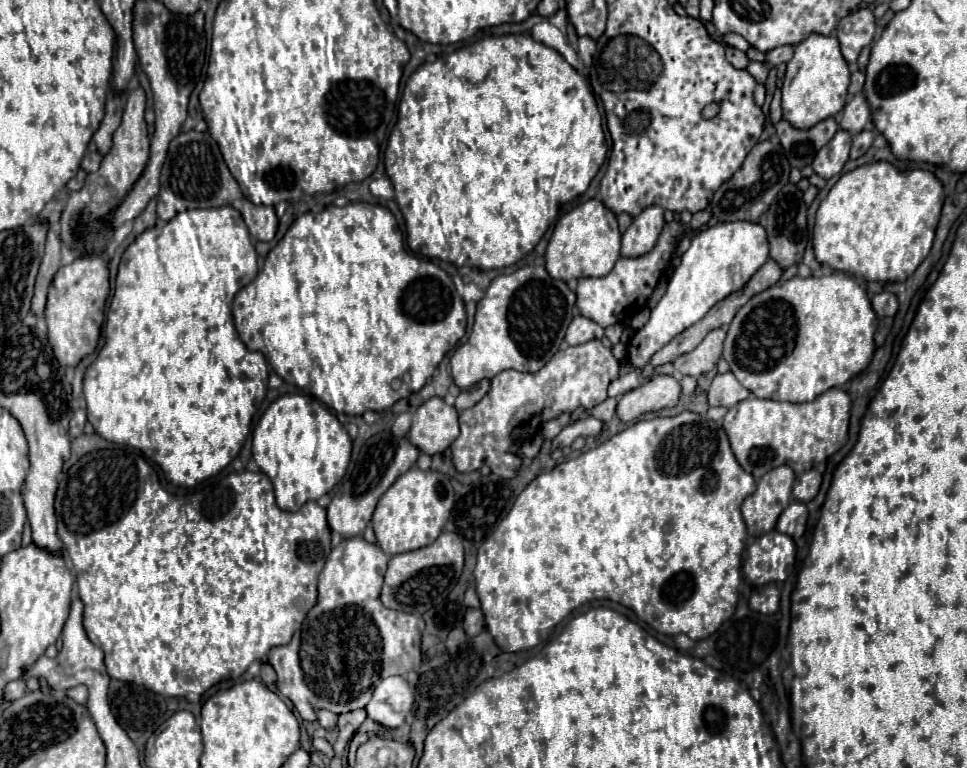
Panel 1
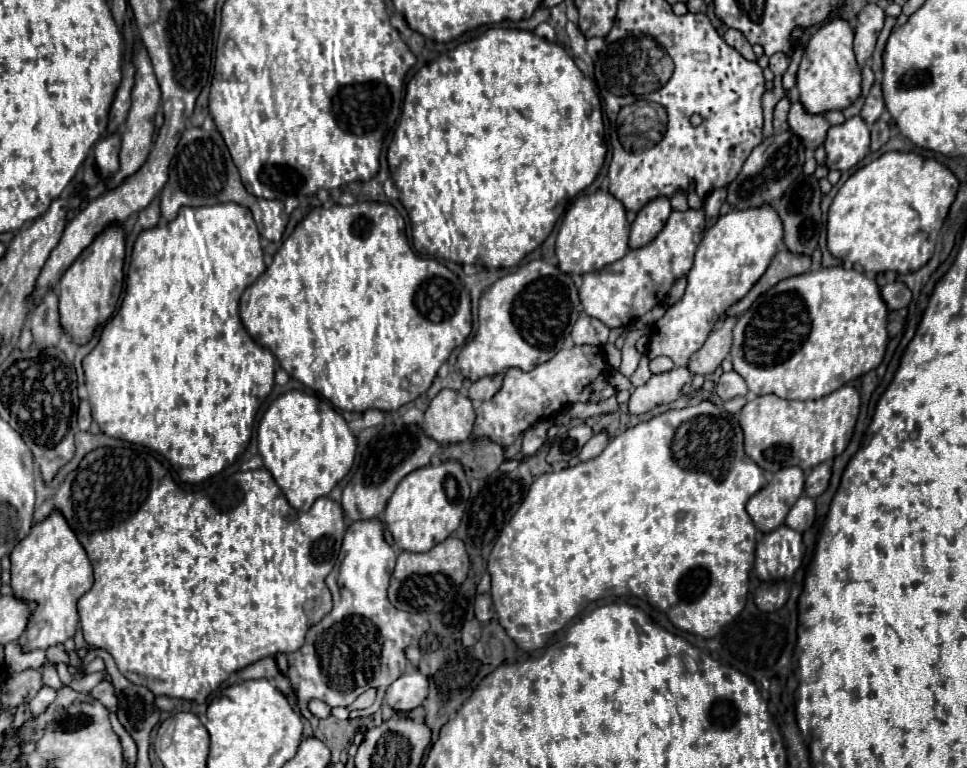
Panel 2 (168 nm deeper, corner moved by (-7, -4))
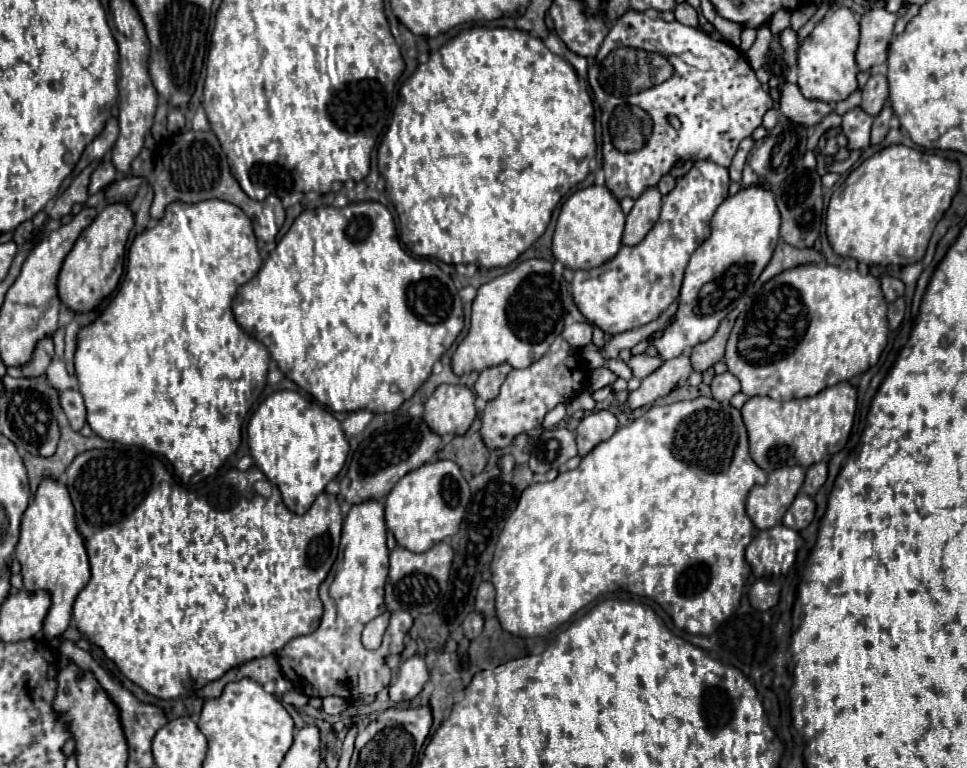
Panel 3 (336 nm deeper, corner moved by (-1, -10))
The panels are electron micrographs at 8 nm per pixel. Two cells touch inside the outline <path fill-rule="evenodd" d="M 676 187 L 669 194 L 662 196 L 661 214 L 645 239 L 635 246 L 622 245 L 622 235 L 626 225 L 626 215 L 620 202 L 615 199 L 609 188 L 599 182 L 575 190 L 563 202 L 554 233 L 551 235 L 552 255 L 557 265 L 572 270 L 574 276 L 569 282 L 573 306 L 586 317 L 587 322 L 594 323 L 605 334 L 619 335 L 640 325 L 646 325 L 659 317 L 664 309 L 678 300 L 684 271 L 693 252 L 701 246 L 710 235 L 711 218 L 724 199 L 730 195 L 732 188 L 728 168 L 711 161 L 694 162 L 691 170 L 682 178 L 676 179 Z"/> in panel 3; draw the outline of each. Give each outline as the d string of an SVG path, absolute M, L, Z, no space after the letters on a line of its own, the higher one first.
M711 161L694 162L691 170L682 178L676 179L676 187L669 194L662 196L661 214L645 239L635 246L622 245L619 253L600 267L577 270L569 282L573 306L586 317L587 322L594 323L605 334L619 335L640 325L646 325L659 317L664 309L678 300L684 271L693 252L701 246L710 235L711 218L724 199L730 195L732 188L728 168Z
M597 182L586 189L575 190L562 204L550 246L557 265L561 263L565 265L563 269L575 272L594 269L611 261L622 247L626 215L609 188L605 184L599 187Z

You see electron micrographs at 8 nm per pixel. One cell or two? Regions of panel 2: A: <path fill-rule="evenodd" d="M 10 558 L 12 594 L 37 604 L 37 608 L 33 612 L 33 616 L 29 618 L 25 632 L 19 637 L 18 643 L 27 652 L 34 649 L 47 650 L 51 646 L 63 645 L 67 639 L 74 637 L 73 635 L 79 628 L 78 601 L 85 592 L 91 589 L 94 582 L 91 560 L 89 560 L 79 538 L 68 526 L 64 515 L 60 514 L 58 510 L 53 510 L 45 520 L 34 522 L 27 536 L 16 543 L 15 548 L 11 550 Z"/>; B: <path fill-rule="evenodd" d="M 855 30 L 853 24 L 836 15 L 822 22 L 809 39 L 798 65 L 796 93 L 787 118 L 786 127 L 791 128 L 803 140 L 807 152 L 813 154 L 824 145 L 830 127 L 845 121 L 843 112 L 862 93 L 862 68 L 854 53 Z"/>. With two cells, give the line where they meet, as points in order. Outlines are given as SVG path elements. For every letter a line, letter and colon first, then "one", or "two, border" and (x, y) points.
A: one
B: two, border (795, 98), (811, 113), (822, 113), (831, 109), (838, 109), (841, 112)

